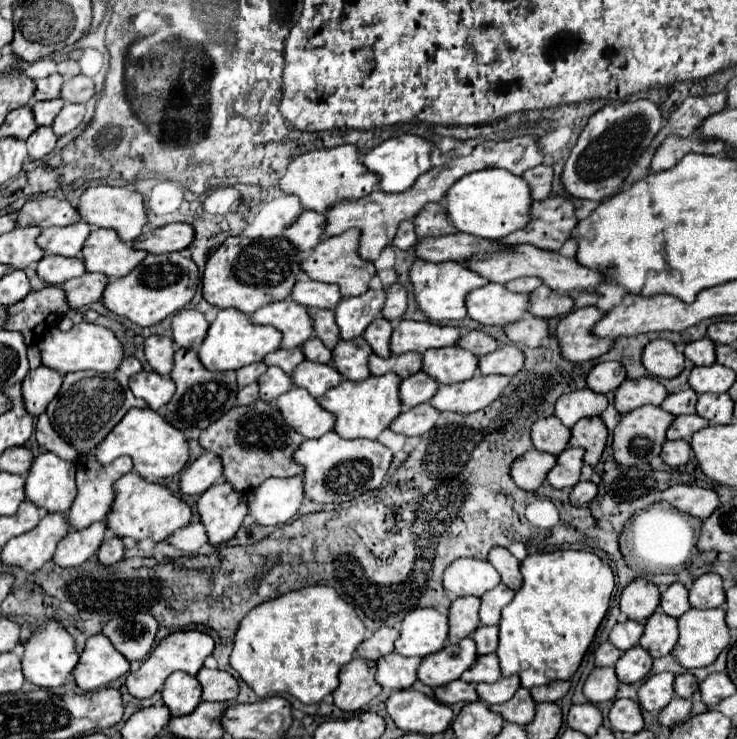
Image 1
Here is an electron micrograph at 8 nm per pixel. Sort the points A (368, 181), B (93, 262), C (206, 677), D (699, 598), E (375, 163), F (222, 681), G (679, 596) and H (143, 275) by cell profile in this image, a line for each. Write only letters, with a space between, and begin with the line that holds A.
A
B
C F
D
E
G
H

